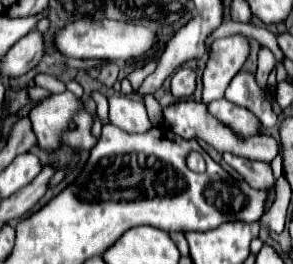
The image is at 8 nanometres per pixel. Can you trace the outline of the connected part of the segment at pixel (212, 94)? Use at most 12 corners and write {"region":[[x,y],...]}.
{"region":[[245,35],[215,39],[203,103],[221,99],[249,57]]}

